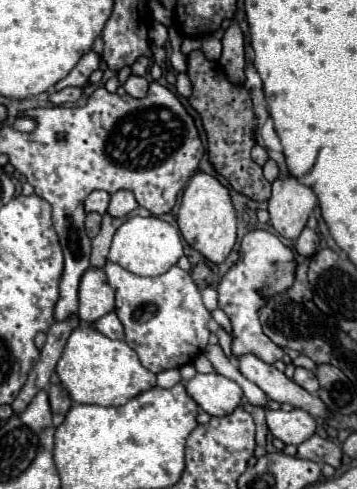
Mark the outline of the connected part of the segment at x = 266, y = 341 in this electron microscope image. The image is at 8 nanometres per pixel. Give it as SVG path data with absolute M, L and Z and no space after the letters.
M256 229L248 231L240 243L240 257L234 267L226 271L222 281L216 285L218 307L230 317L232 323L232 359L240 359L246 353L256 355L268 365L274 365L284 357L284 349L278 347L268 335L264 335L260 325L260 309L266 307L270 295L282 295L288 291L296 277L296 259L290 247L286 247L274 233Z

